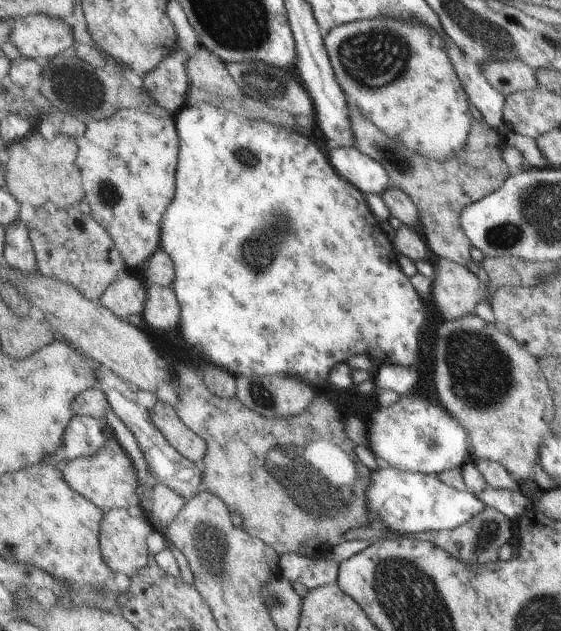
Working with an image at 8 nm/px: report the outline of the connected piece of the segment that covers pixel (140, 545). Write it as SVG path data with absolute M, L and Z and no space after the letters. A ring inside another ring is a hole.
M123 508L106 512L102 527L103 553L106 554L111 567L126 582L153 562L154 559L149 555L149 549L147 549L147 537L153 531L156 531L154 524L147 515L144 517L133 516L128 509Z

